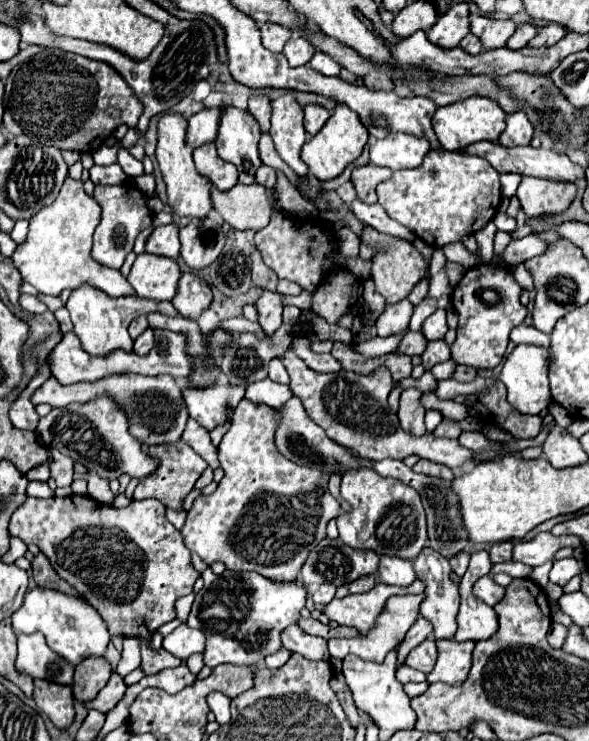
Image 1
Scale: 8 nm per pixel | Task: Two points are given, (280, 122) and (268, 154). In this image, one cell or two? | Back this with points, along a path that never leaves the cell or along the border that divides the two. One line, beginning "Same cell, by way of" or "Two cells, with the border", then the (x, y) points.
Two cells, with the border (268, 132), (271, 134), (271, 138), (273, 138), (277, 154), (296, 175), (302, 177)

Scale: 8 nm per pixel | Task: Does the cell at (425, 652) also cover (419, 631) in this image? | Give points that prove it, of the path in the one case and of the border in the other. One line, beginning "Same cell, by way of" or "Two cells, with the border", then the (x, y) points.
Two cells, with the border (405, 663), (408, 653), (415, 646), (418, 646), (419, 644), (421, 644), (421, 642), (424, 642), (428, 637), (433, 636)

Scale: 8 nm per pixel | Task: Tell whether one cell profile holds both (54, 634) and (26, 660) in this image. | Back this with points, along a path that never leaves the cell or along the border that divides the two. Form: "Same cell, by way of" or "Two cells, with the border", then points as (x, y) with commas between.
Two cells, with the border (17, 635), (43, 634), (47, 646), (74, 667)

